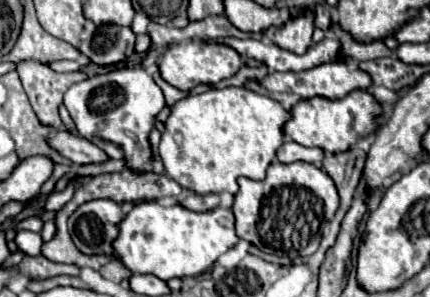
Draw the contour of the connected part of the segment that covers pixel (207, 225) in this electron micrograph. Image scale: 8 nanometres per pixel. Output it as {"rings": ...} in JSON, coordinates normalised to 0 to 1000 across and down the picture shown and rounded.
{"rings":[[[333,677],[314,690],[281,744],[277,791],[263,811],[267,859],[309,919],[351,919],[370,939],[453,933],[477,919],[509,859],[547,832],[547,731],[533,704],[453,717],[421,690],[379,697],[365,677]]]}

